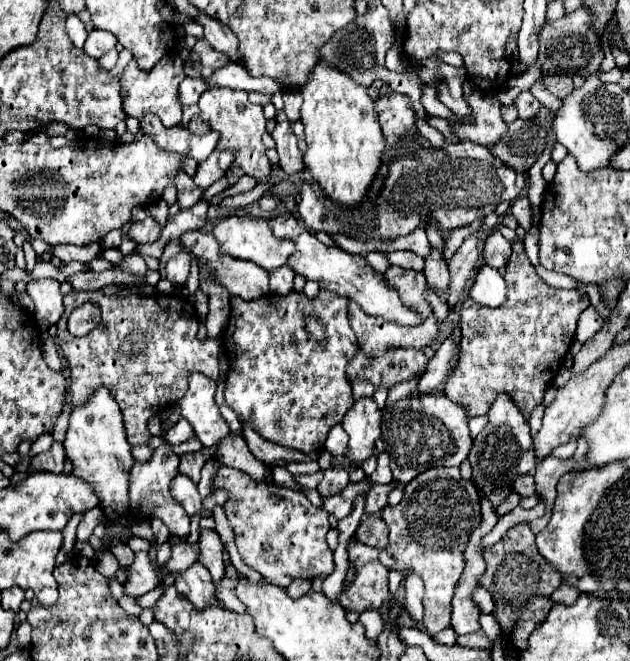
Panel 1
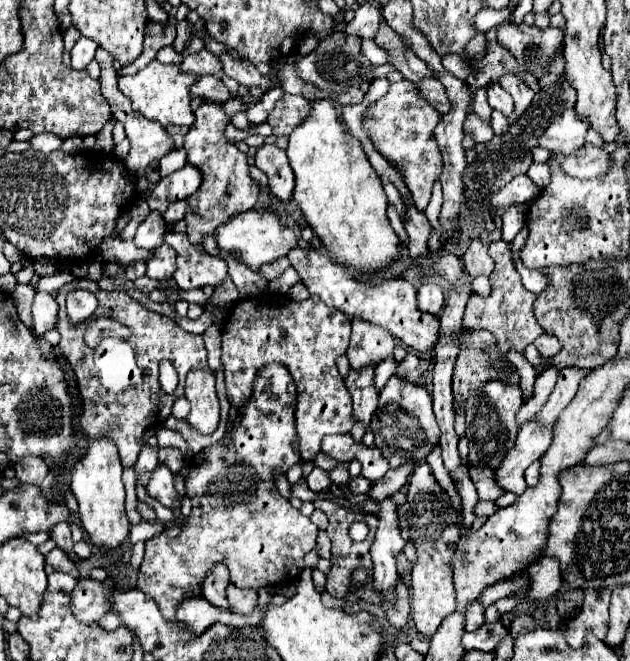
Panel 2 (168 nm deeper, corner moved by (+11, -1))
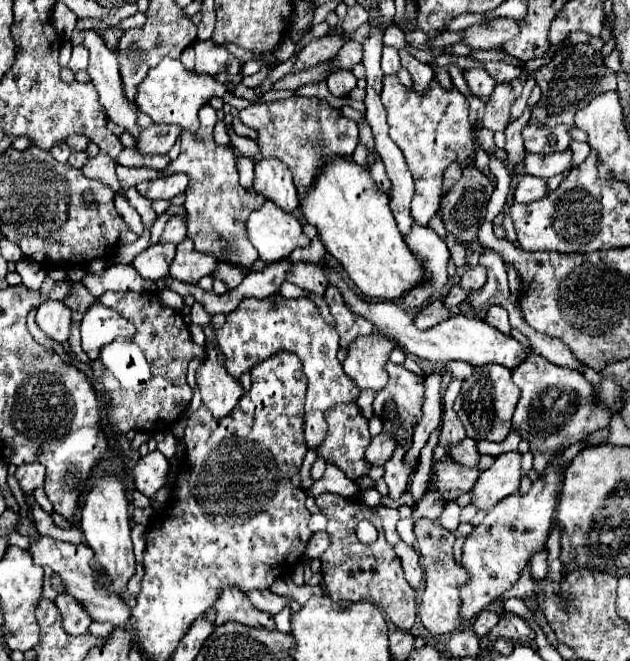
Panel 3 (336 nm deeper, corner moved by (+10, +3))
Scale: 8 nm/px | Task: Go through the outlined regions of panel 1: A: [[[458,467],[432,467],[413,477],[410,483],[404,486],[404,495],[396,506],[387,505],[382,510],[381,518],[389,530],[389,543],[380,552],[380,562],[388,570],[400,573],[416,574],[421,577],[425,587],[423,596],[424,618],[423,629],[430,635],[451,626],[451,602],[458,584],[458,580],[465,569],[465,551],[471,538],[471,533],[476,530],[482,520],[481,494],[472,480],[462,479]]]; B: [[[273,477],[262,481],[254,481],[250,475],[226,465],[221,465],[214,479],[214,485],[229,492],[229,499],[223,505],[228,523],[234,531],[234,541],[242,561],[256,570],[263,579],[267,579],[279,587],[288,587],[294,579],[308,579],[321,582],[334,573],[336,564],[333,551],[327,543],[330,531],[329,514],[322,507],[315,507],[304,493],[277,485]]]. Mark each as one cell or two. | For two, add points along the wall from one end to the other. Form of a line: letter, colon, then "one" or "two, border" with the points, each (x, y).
A: one
B: one

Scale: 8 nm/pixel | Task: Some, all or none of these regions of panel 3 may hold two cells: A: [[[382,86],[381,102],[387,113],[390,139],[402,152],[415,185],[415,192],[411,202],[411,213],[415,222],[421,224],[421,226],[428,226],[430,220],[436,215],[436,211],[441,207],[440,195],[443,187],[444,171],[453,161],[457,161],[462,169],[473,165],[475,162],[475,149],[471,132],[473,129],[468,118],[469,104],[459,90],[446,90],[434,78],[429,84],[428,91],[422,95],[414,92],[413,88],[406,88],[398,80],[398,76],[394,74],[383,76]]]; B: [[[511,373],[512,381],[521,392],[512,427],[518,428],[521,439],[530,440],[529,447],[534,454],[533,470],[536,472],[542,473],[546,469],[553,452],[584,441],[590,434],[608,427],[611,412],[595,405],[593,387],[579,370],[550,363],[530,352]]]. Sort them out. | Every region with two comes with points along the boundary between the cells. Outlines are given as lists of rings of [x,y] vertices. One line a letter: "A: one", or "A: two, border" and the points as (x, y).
A: one
B: one

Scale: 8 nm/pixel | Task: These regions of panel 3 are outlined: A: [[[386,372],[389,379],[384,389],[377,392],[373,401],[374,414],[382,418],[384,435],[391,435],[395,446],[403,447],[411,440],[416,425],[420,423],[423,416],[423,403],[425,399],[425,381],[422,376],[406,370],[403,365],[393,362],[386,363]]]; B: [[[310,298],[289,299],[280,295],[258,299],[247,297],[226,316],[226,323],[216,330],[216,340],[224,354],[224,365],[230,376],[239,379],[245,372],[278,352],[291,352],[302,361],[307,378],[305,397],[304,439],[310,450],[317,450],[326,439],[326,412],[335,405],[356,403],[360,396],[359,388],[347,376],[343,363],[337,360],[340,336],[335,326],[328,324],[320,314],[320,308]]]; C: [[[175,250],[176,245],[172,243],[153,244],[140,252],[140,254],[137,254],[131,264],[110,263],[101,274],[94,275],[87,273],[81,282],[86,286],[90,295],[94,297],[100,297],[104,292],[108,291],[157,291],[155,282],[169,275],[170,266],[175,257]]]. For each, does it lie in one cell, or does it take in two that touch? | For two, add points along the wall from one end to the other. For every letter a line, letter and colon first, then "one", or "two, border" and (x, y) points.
A: one
B: one
C: two, border (132, 263), (131, 265), (142, 276), (154, 282)

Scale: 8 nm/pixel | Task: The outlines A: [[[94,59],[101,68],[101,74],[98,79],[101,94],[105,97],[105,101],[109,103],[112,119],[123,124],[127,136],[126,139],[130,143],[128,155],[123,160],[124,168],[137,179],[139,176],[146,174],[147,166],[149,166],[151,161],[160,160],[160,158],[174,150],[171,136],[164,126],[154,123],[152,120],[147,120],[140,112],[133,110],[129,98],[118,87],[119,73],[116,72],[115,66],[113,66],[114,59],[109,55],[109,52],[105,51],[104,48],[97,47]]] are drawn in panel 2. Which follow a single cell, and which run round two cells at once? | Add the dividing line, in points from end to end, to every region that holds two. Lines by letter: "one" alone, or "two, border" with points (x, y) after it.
A: one

